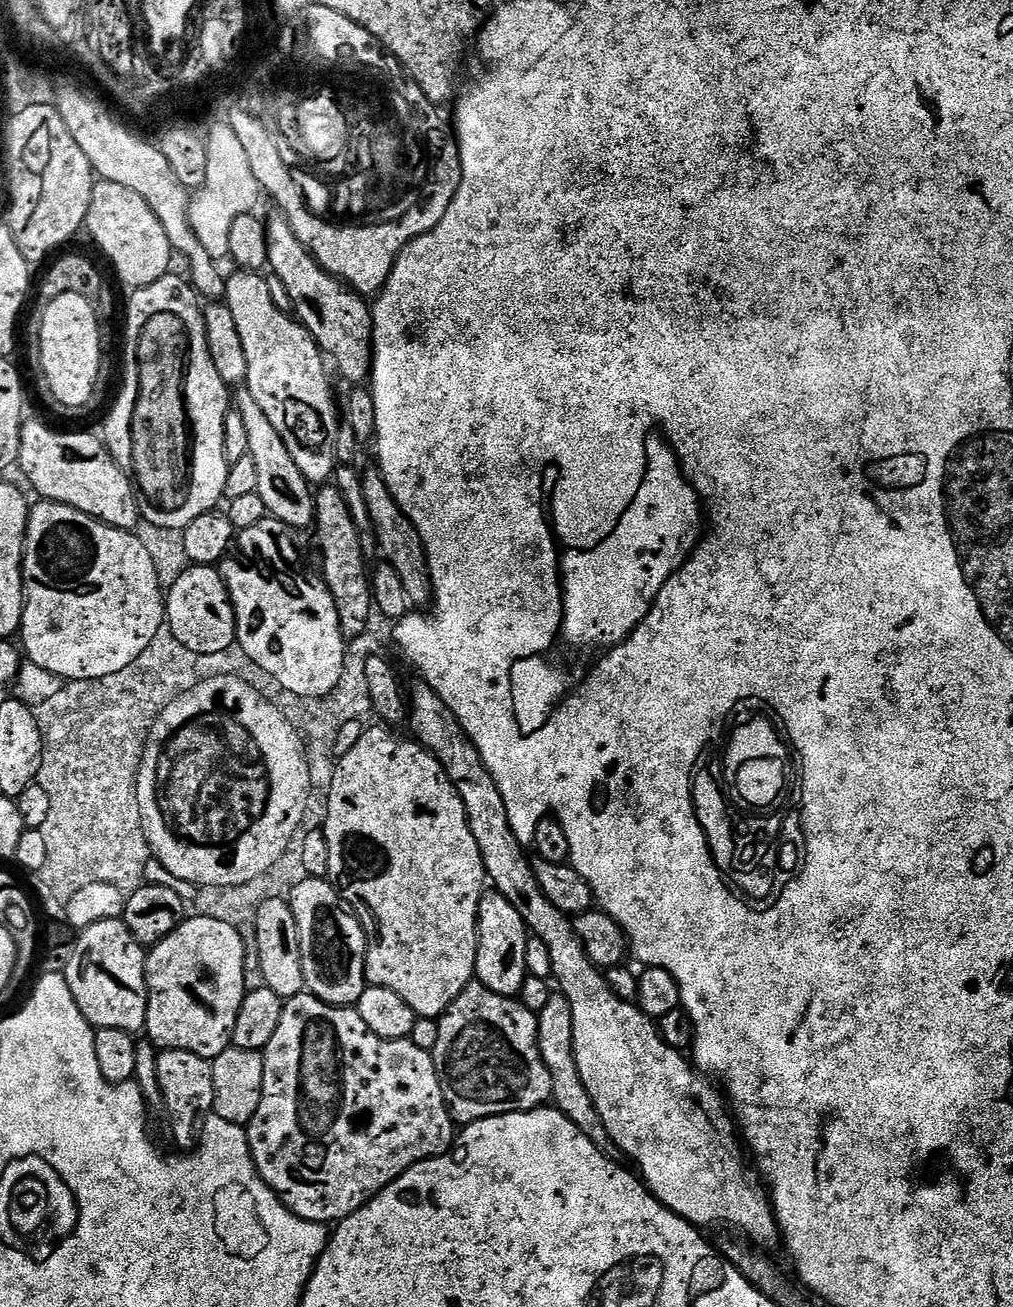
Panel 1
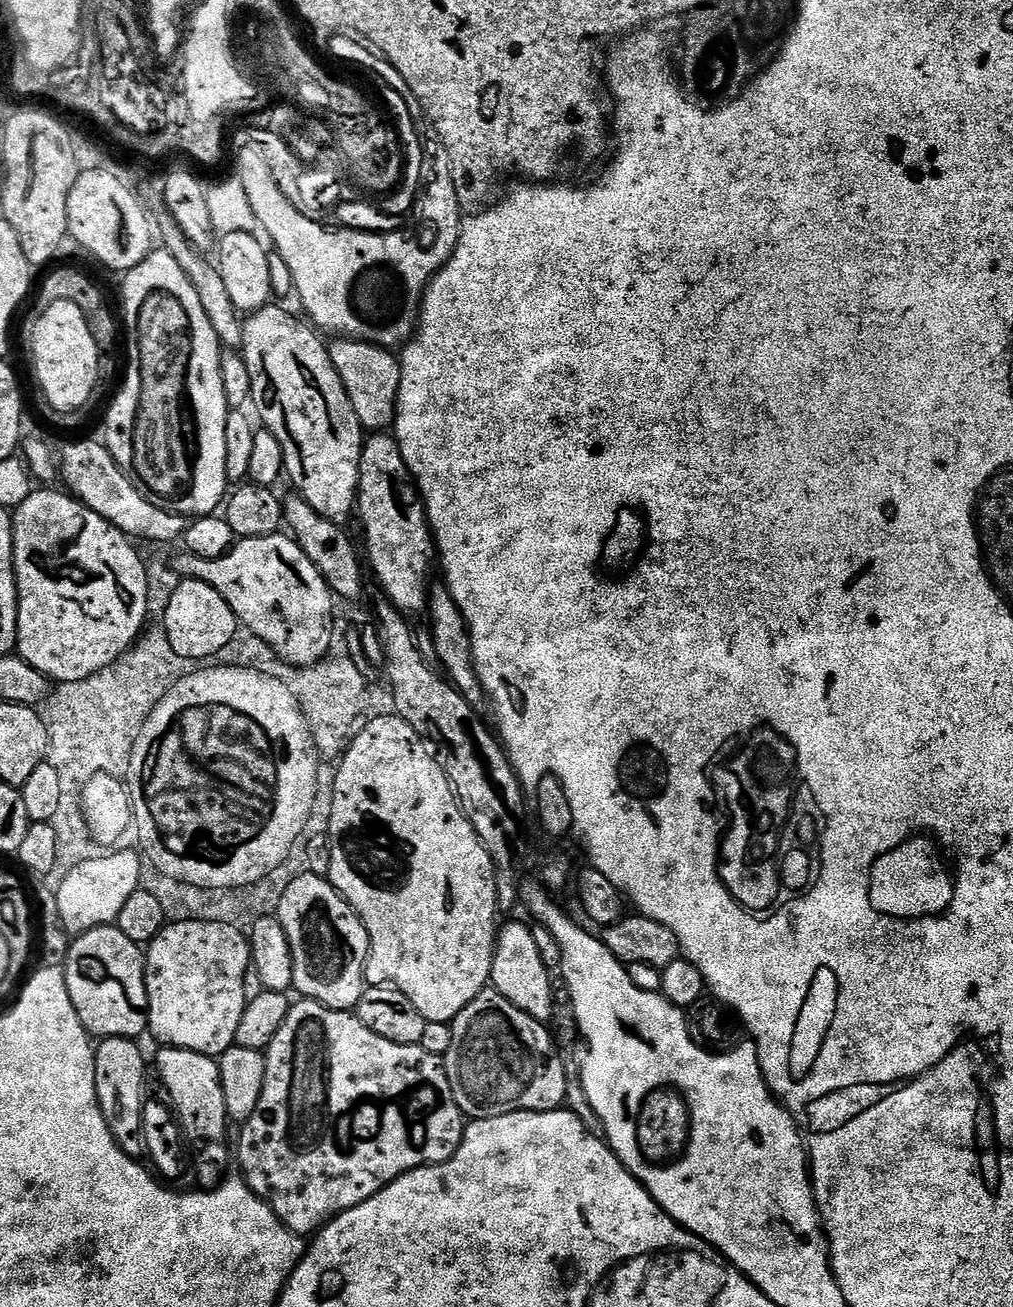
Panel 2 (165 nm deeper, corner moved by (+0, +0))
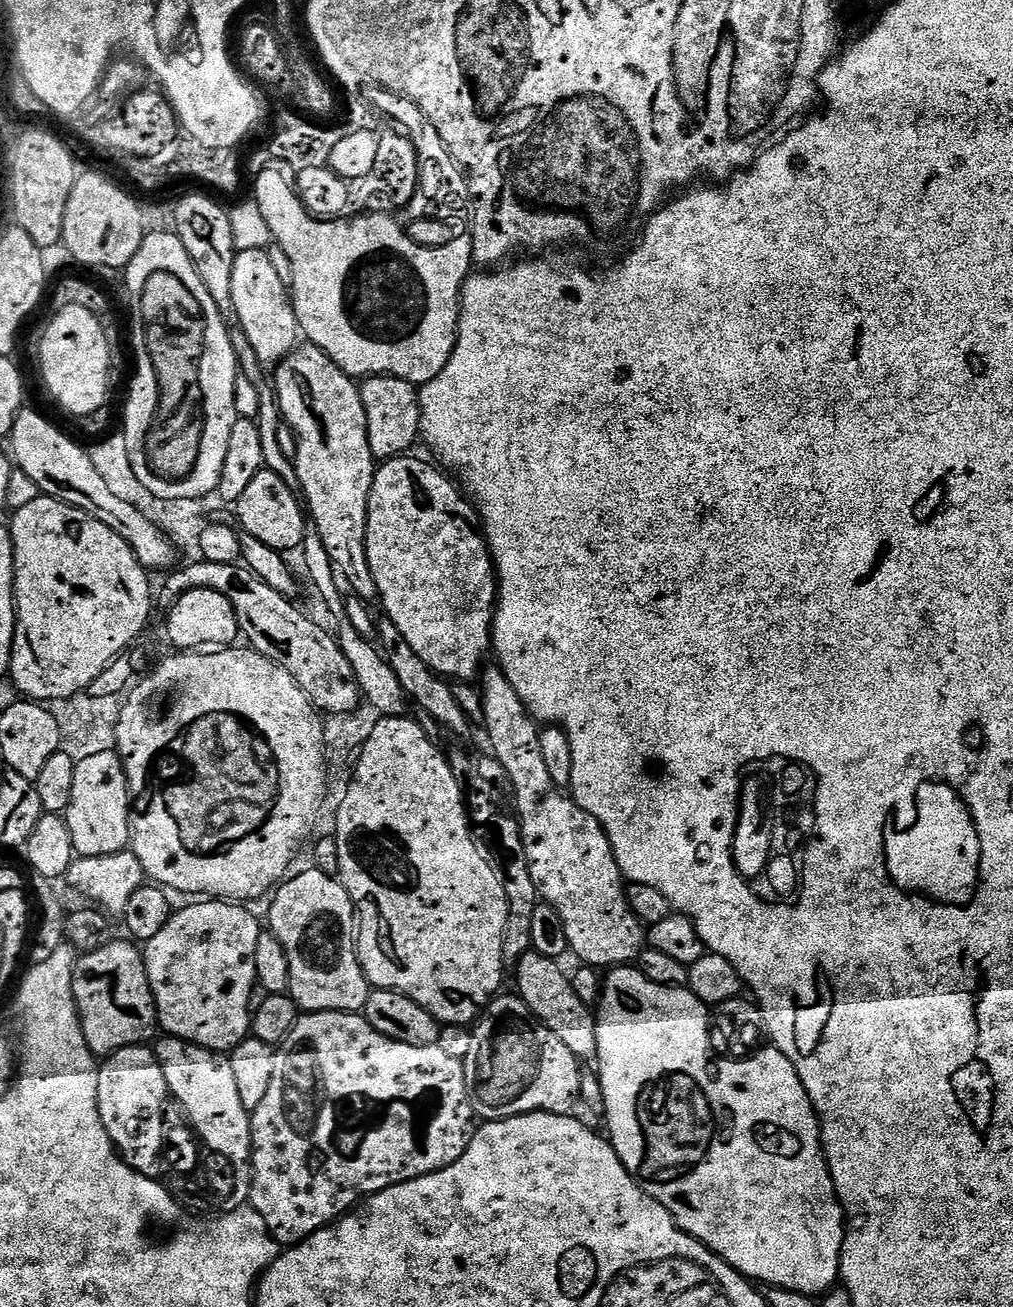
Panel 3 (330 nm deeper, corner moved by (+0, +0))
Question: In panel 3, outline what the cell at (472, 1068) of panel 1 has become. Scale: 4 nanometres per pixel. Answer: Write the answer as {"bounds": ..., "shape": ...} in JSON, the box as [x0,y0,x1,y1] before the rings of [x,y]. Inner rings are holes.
{"bounds":[464,994,581,1121],"shape":[[[500,994],[484,1009],[472,1028],[472,1042],[464,1062],[468,1083],[468,1098],[475,1115],[481,1121],[505,1120],[511,1116],[525,1116],[527,1112],[553,1112],[559,1116],[571,1113],[580,1096],[581,1061],[576,1055],[535,1016],[519,995]]]}

